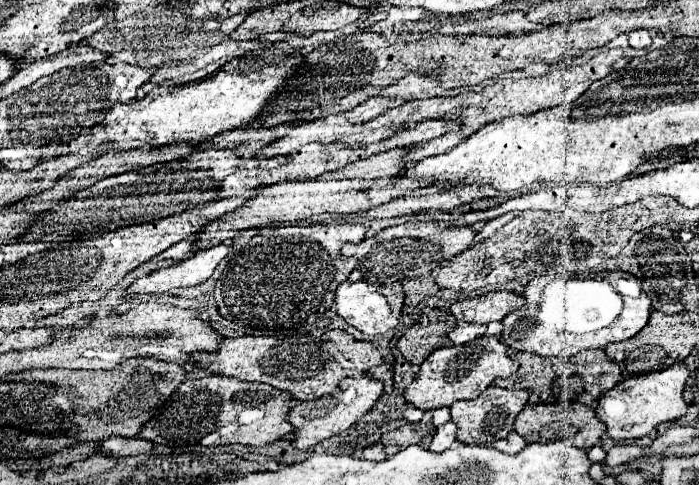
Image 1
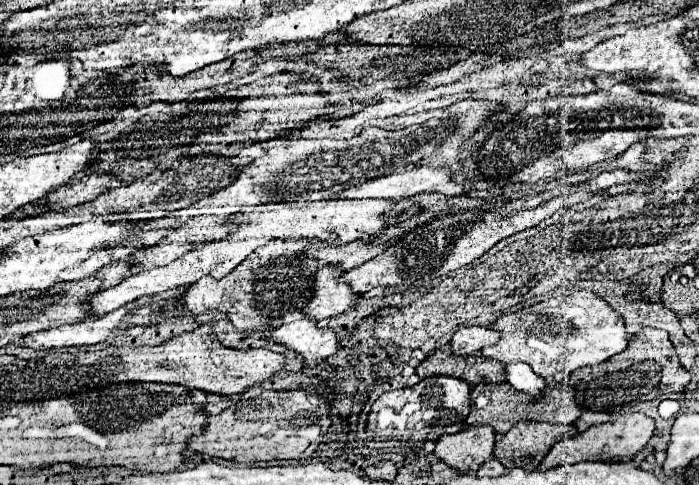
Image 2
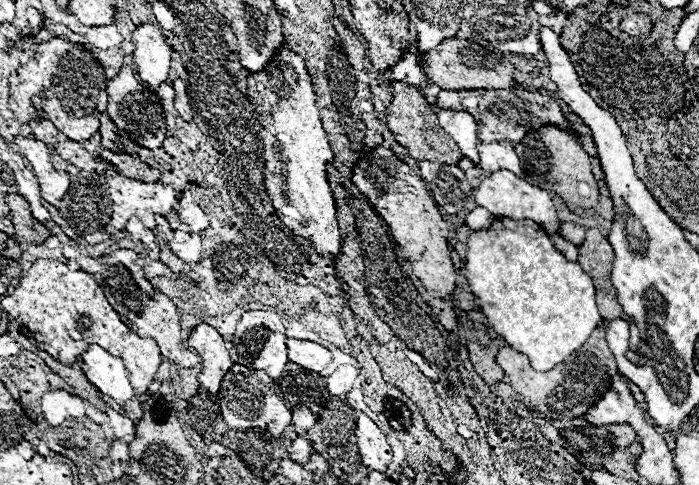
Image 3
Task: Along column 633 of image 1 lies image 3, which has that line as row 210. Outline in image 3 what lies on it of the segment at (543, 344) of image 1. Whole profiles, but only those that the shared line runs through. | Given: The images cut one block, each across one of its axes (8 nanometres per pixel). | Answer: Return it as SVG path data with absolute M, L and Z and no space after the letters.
M286 46L280 48L276 62L270 62L268 70L248 76L248 96L256 102L256 120L260 124L260 136L266 160L264 184L278 218L286 224L286 228L292 230L292 234L294 230L298 230L304 238L312 240L318 256L338 256L342 238L336 216L336 200L332 196L332 188L326 178L326 166L328 162L334 160L334 152L320 122L320 112L316 108L316 94L312 90L310 74L304 66L304 60Z

